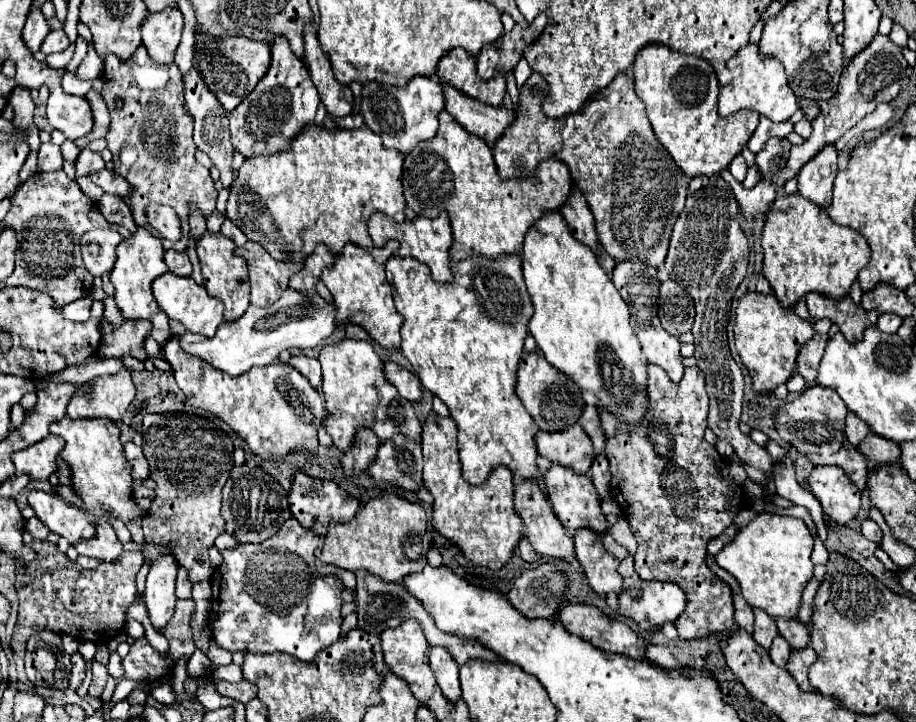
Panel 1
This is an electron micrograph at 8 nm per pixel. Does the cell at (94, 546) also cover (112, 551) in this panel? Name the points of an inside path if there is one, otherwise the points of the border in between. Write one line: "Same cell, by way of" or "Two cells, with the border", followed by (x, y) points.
Same cell, by way of (103, 544)

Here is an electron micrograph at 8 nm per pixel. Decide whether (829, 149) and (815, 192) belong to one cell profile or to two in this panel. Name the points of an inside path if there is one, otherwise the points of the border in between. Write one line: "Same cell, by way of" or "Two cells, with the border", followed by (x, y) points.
Same cell, by way of (805, 177)

